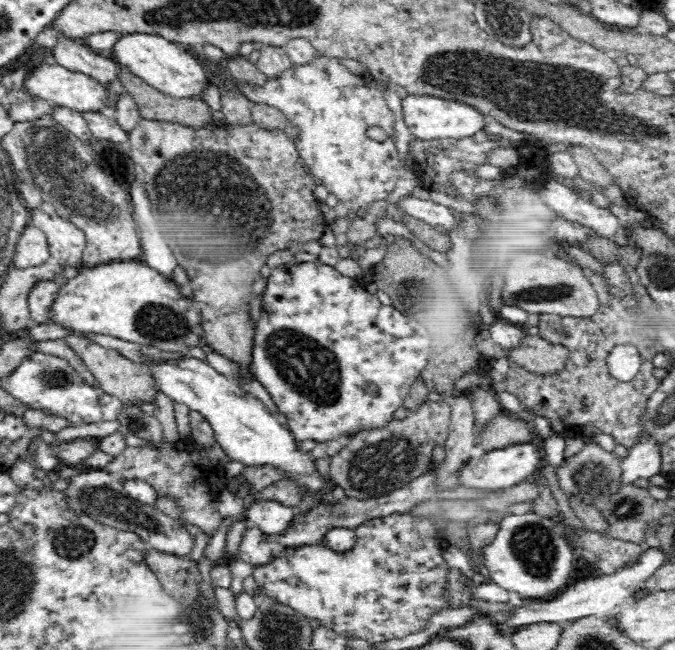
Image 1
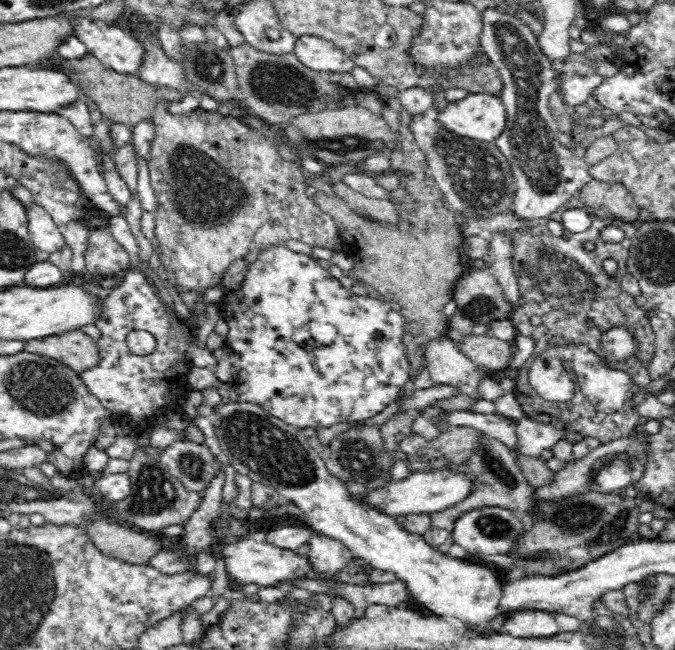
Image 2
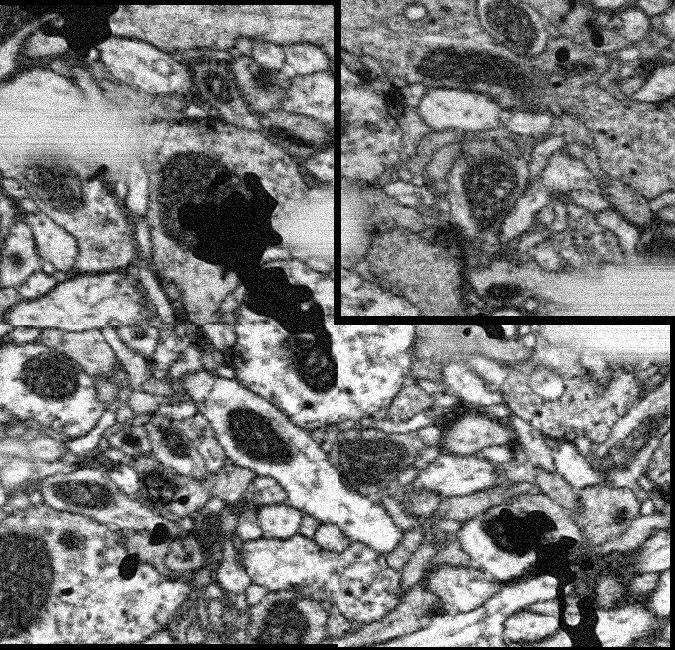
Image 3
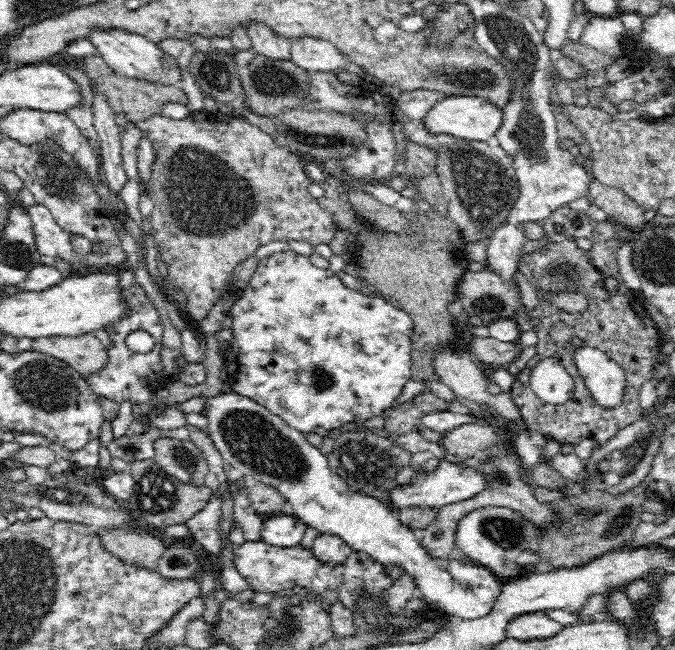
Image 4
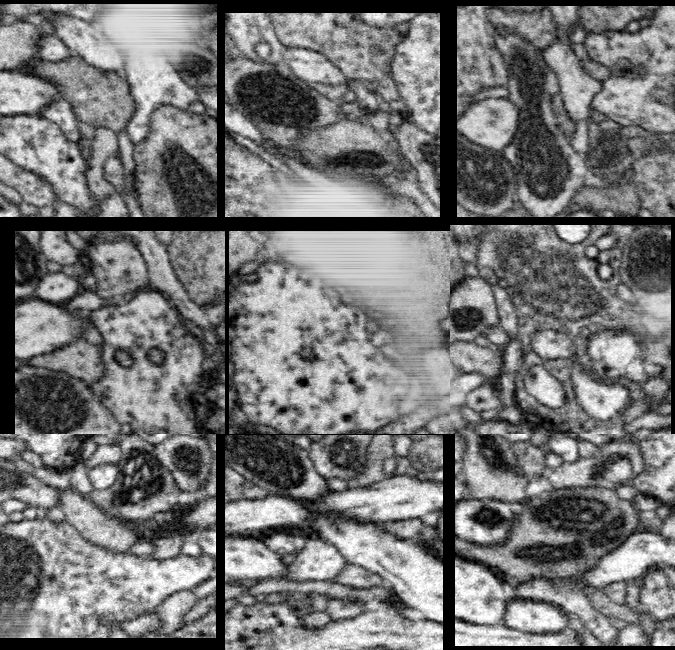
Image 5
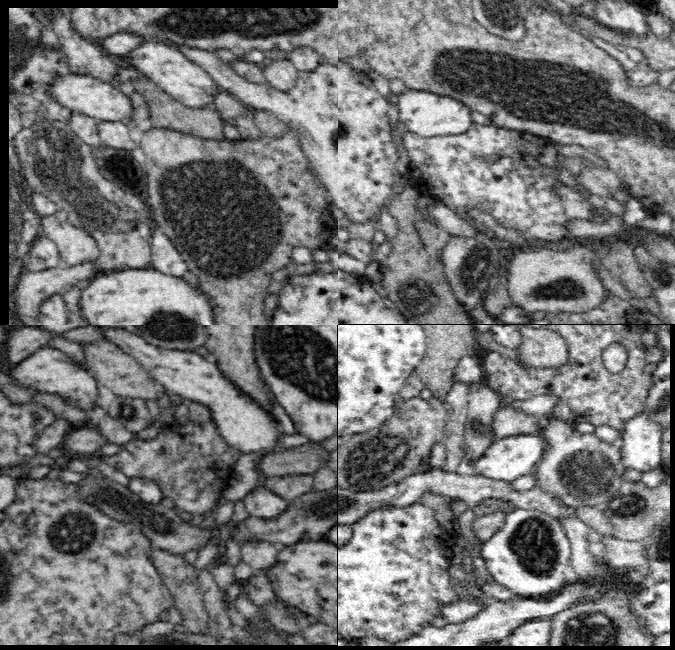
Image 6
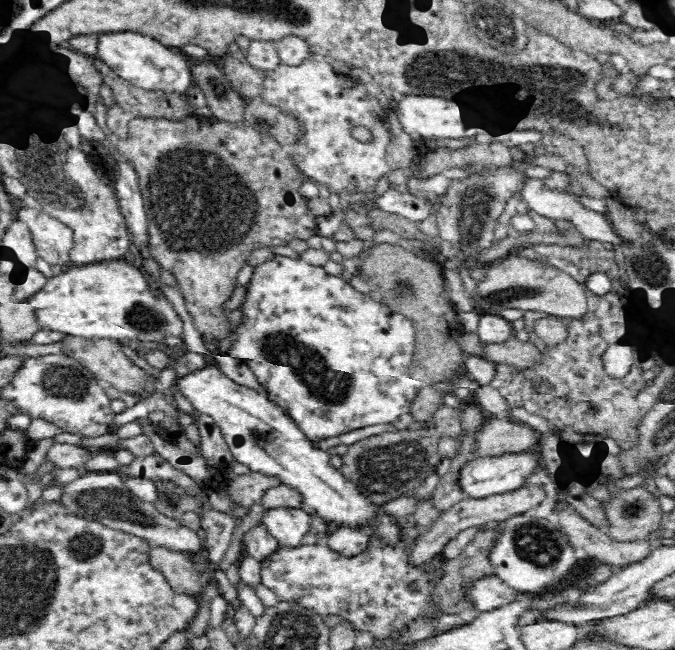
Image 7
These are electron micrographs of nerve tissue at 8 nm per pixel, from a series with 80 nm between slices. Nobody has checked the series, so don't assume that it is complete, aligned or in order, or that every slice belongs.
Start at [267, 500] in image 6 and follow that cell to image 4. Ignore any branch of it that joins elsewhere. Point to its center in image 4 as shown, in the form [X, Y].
[278, 530]

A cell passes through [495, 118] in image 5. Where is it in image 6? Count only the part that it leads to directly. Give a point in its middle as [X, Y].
[428, 114]

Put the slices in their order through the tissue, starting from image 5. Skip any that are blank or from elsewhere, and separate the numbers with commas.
5, 2, 4, 3, 7, 1, 6

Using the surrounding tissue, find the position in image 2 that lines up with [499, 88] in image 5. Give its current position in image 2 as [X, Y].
[492, 82]

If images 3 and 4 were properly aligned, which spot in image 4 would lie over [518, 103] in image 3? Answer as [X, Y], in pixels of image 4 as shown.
[515, 113]

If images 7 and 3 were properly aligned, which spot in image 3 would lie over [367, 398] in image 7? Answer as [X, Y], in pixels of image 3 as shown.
[351, 393]

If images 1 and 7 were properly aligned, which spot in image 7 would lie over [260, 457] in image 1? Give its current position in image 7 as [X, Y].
[271, 459]

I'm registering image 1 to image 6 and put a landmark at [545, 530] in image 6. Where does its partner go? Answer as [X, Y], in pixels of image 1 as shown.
[551, 535]

